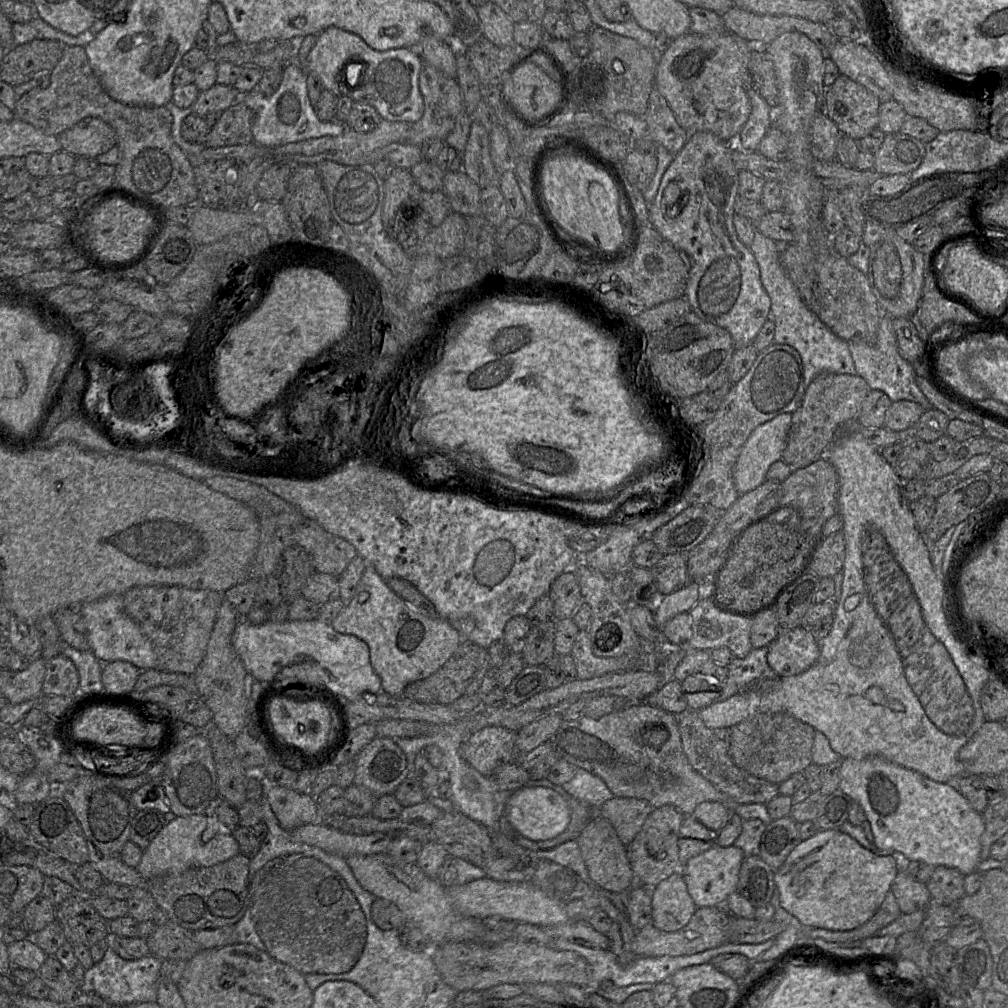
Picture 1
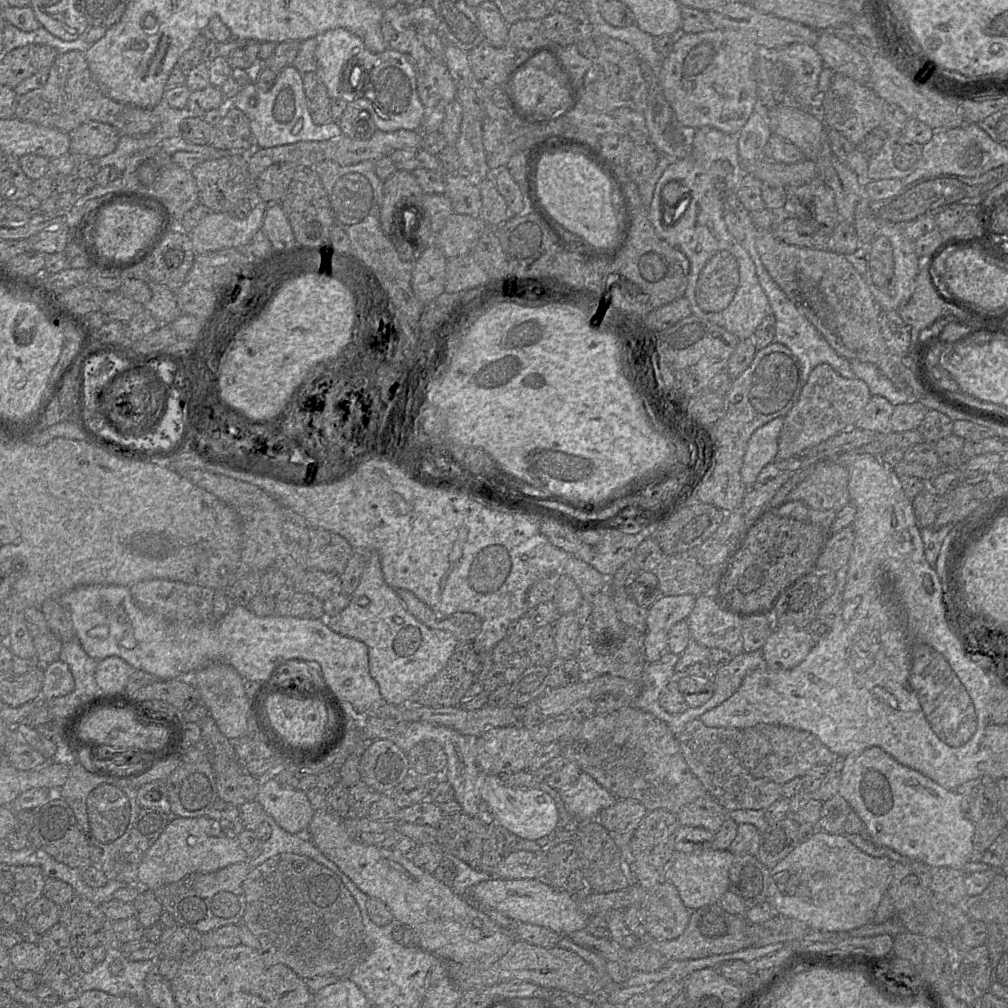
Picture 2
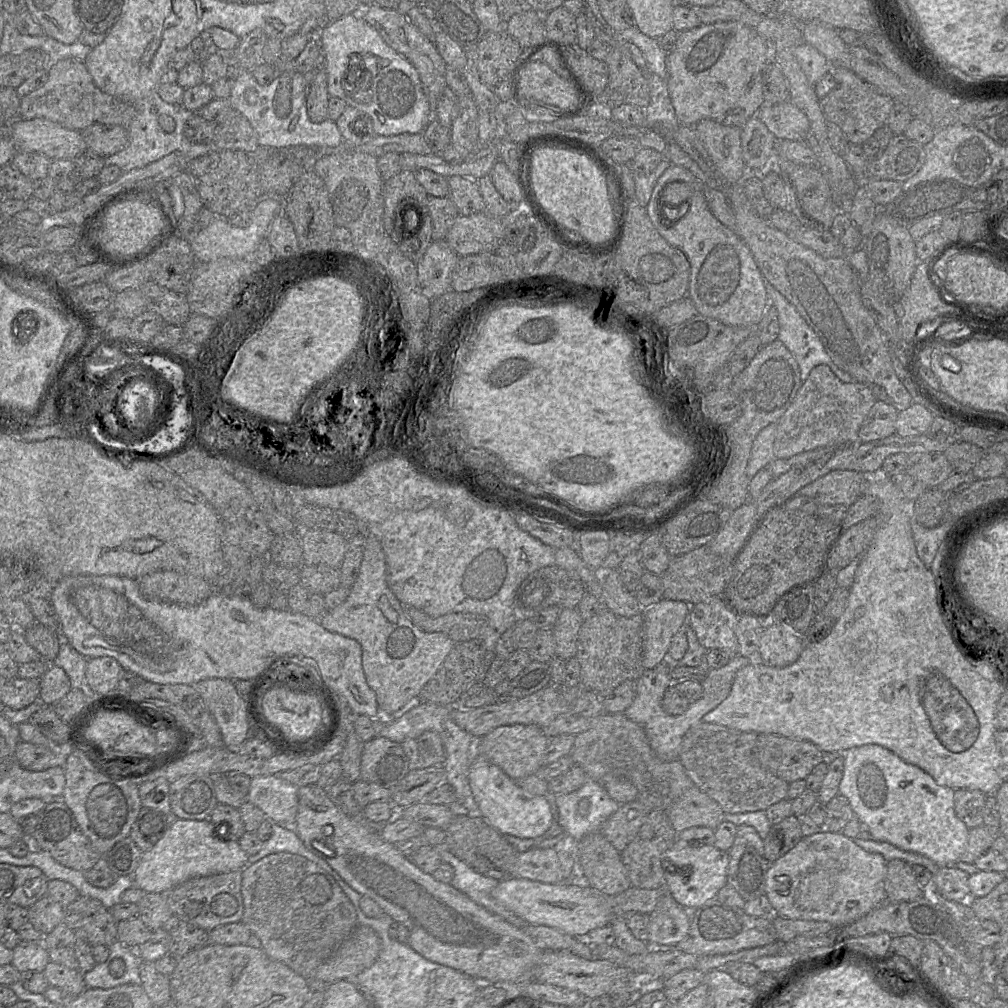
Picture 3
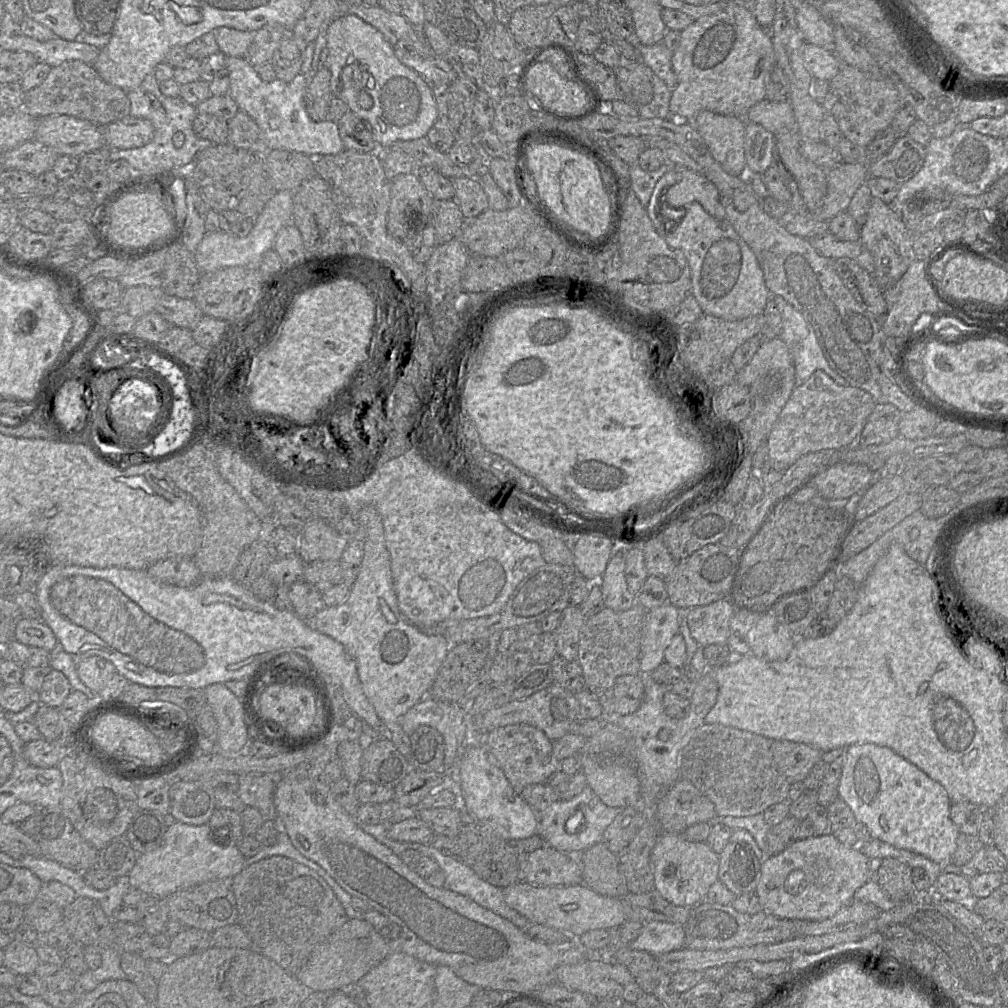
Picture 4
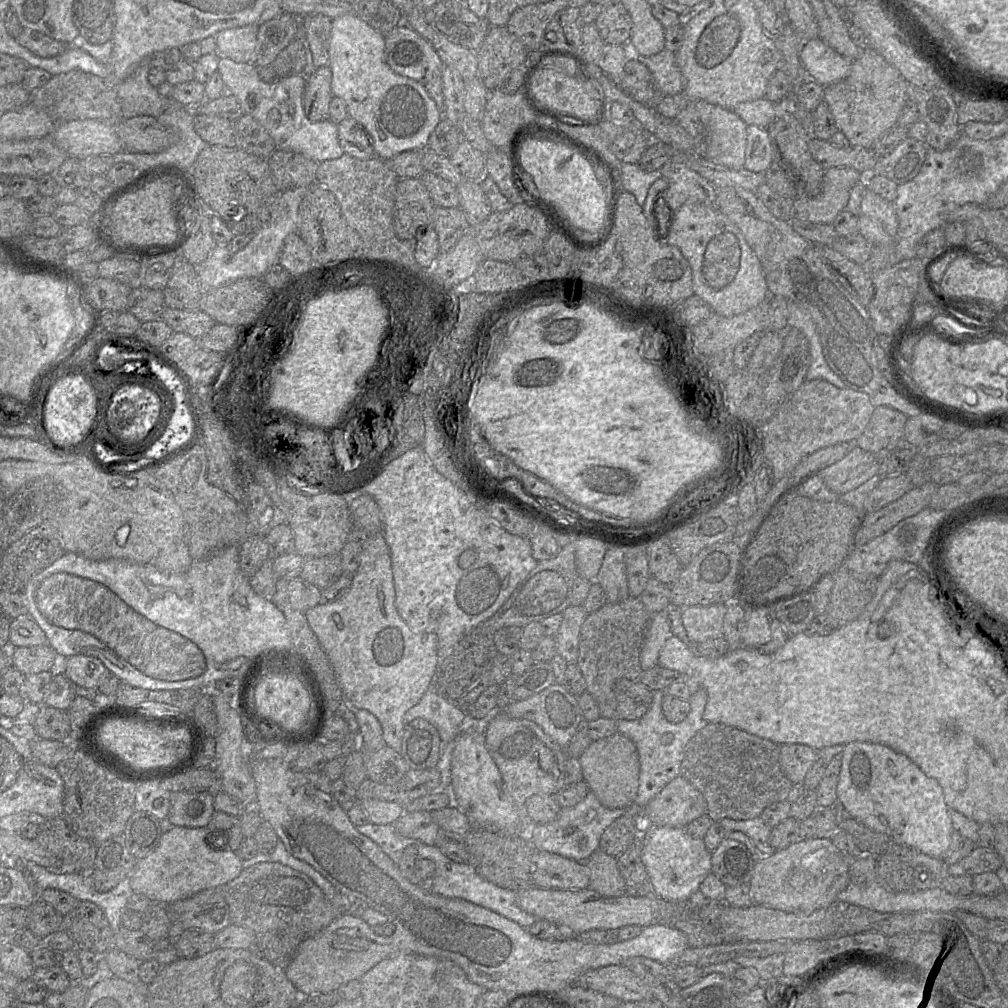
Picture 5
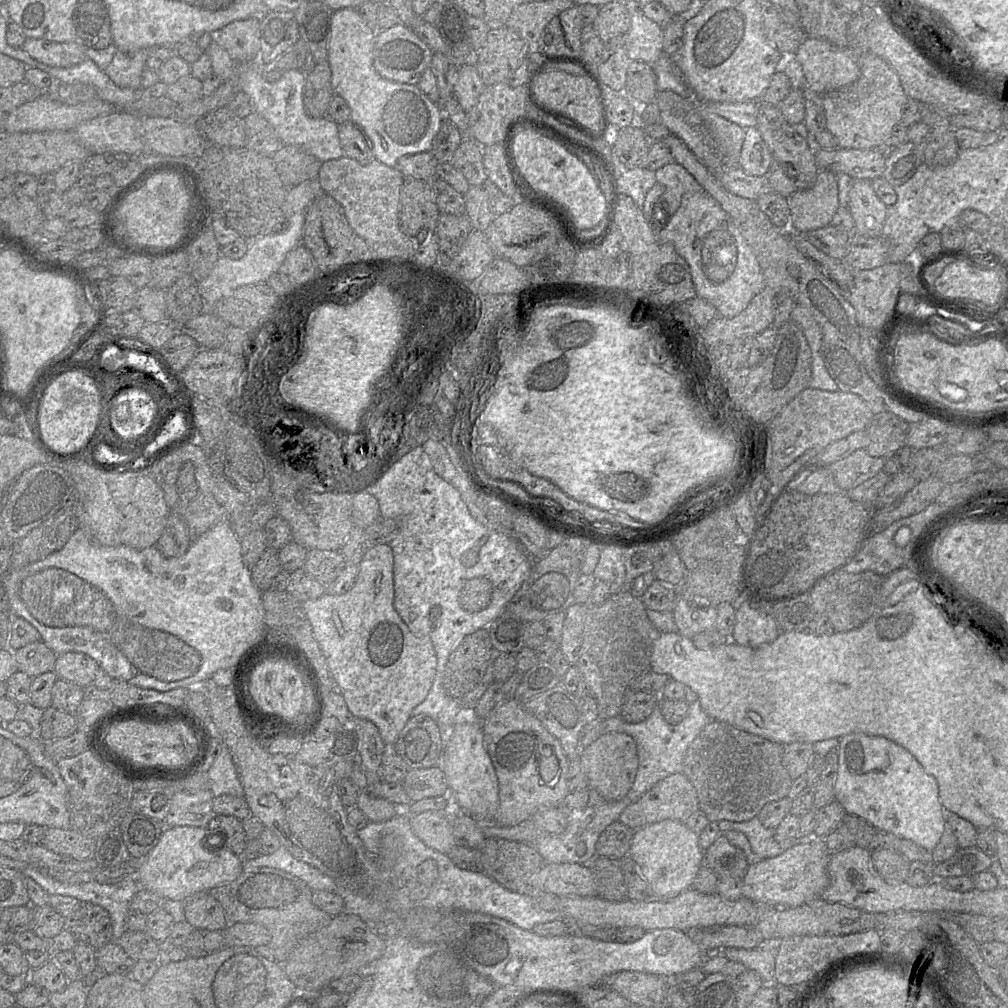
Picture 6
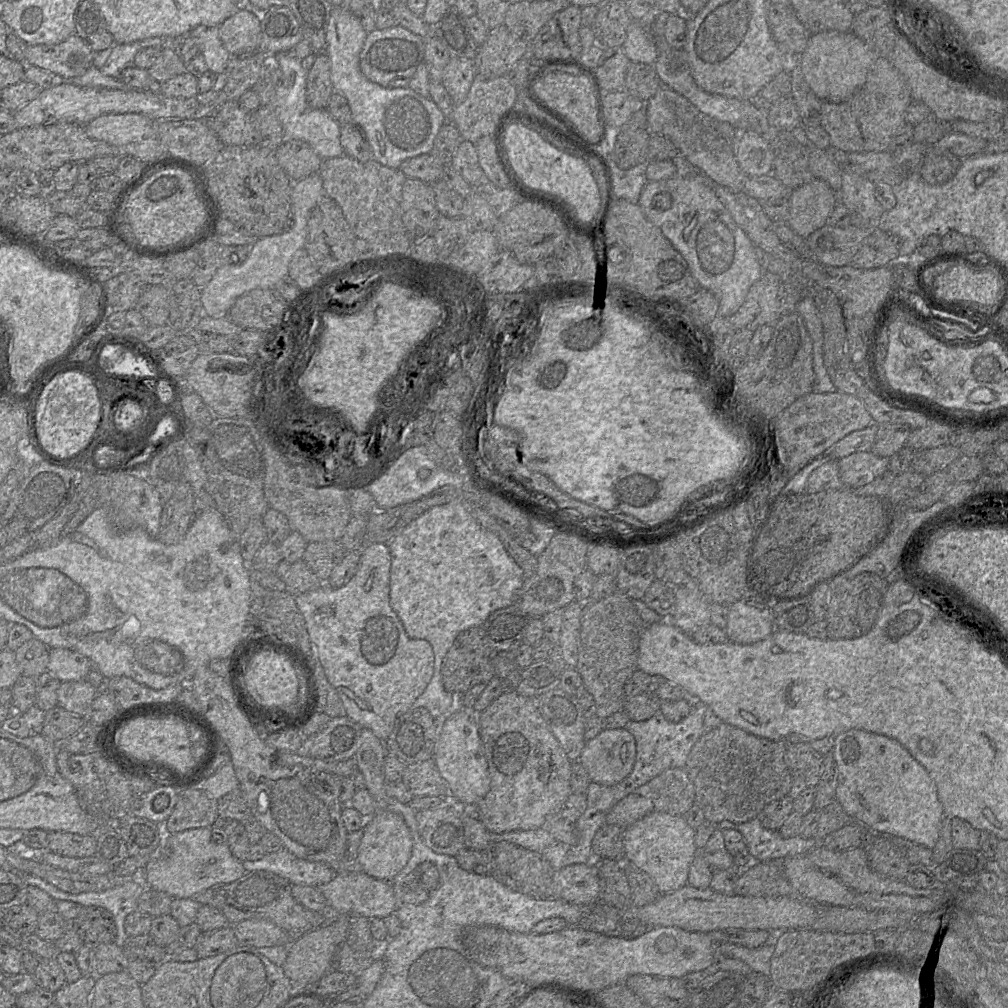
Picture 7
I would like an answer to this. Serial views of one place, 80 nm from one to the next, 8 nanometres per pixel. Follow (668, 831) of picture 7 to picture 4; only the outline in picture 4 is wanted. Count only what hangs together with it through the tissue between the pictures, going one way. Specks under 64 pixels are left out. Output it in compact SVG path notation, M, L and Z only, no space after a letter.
M661 832L651 851L654 889L670 903L693 908L704 901L710 886L718 880L719 854L706 842L691 842L682 834Z

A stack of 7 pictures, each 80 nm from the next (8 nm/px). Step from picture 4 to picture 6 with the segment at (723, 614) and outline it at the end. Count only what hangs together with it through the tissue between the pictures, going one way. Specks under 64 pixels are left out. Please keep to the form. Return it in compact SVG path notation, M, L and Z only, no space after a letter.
M678 594L672 612L678 632L685 637L693 638L702 631L716 629L716 607L698 607Z

